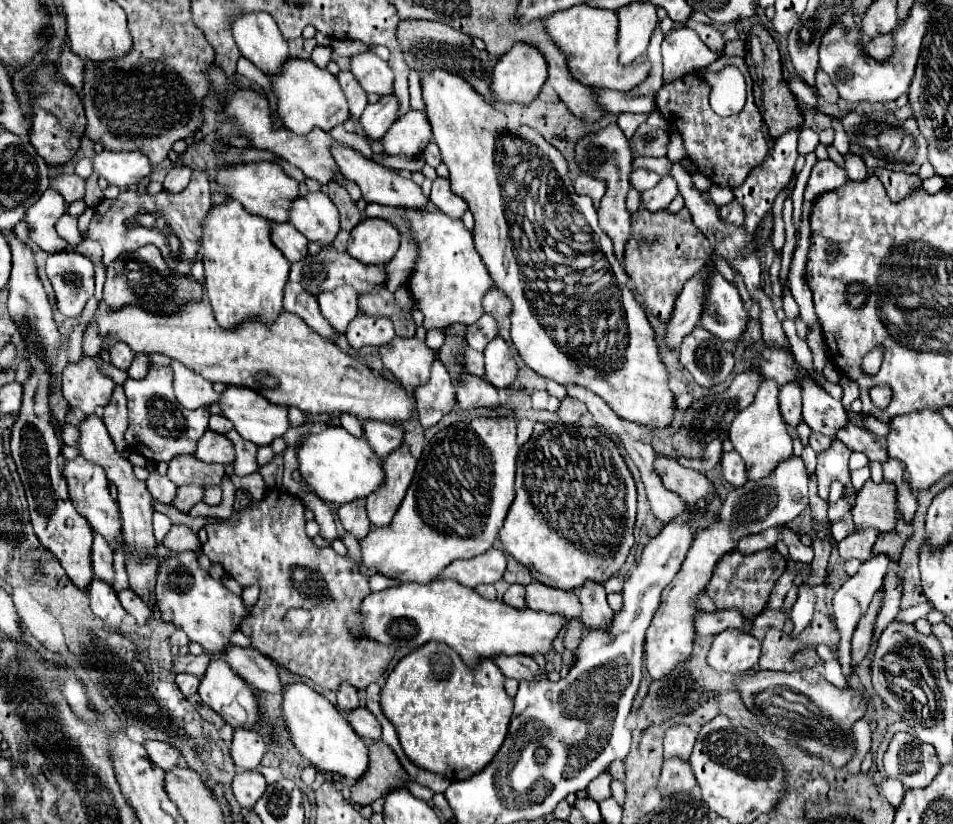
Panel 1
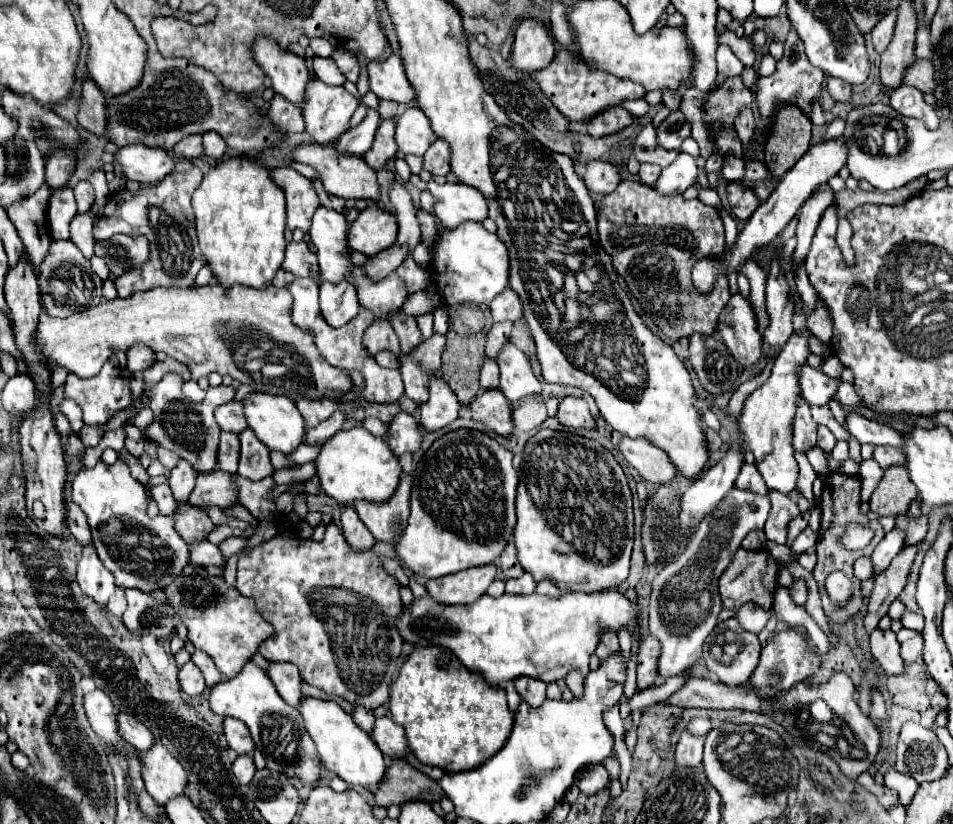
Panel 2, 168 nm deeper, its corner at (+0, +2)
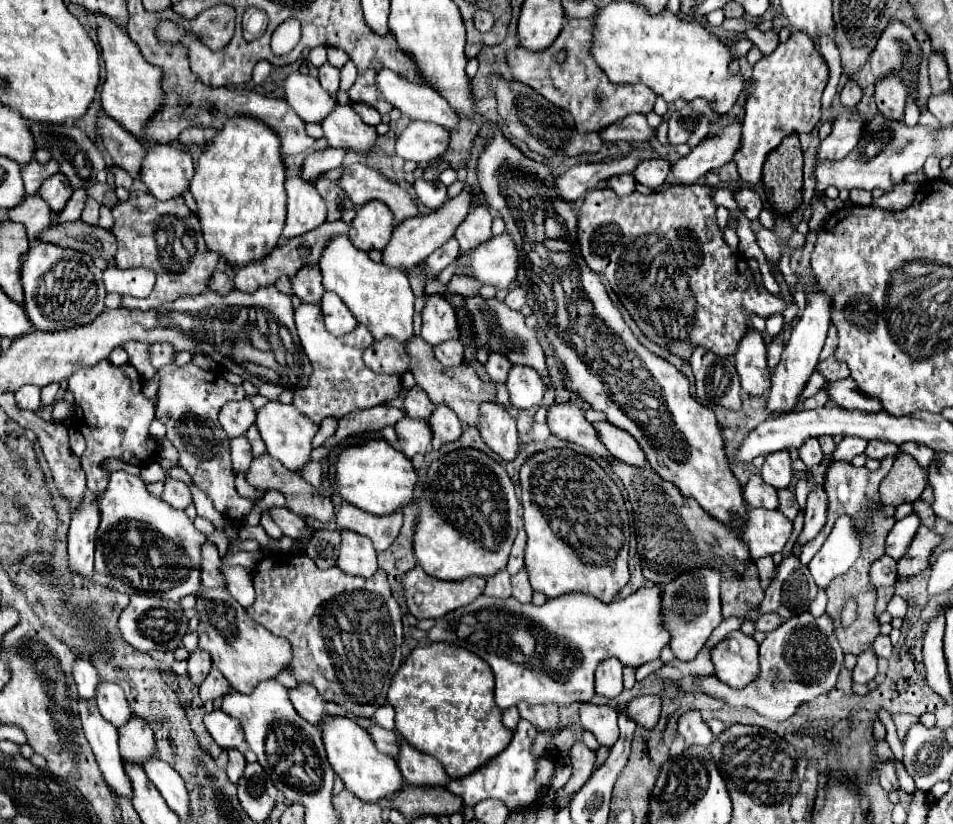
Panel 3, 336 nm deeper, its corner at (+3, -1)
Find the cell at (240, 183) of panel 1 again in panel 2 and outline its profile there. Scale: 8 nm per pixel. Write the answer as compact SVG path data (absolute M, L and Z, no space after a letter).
M276 168L272 170L272 178L286 194L286 226L290 230L300 228L302 232L308 232L312 214L320 206L312 180L304 178L294 168Z

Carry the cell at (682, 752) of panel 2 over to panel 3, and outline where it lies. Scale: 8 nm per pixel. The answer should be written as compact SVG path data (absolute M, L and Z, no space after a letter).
M687 711L679 717L679 725L677 725L679 735L685 739L687 747L699 745L699 747L709 747L713 741L713 735L709 731L709 727L705 725L705 721L701 719L699 711Z

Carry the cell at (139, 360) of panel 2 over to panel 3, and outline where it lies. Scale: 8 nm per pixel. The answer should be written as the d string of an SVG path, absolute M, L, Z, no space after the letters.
M151 345L151 347L149 347L149 361L151 361L151 365L153 365L155 369L171 363L171 359L173 359L171 347L159 347L159 345Z

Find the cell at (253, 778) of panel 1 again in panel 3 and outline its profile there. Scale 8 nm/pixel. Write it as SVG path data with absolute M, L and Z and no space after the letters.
M227 749L227 755L229 755L229 771L227 771L227 775L229 775L229 779L233 783L237 783L241 779L243 771L245 771L247 761L245 761L243 753L237 751L237 749Z

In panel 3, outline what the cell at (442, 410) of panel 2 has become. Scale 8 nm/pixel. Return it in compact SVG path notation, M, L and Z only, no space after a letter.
M437 405L429 417L429 425L433 431L433 449L439 449L447 441L459 439L463 425L459 417L445 405Z

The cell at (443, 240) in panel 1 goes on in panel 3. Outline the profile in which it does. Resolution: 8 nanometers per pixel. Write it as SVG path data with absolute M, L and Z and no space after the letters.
M507 233L493 237L455 259L455 273L477 279L481 285L507 289L517 275L519 257Z

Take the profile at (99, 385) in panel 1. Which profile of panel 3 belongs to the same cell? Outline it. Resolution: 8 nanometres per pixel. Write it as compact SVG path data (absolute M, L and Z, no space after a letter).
M103 361L99 363L99 367L85 367L69 379L69 391L75 395L73 425L83 433L87 441L87 449L81 455L81 467L87 475L87 489L95 495L103 491L103 483L107 481L107 471L99 467L103 459L115 457L123 463L137 467L143 467L153 461L157 443L149 435L149 425L153 421L155 407L153 401L145 399L141 387L143 377L131 363L115 367L111 361Z

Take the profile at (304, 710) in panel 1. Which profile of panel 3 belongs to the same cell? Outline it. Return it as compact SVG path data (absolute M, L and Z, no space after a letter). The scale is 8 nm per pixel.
M331 715L325 719L325 723L323 721L319 723L319 729L333 771L341 777L345 789L349 789L355 797L363 801L377 801L383 797L391 797L395 791L403 787L403 777L399 775L395 759L375 751L375 745L371 743L367 731L359 727L353 719Z

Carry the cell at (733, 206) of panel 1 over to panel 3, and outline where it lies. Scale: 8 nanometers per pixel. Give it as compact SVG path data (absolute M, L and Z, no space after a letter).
M737 189L737 191L733 191L733 199L735 199L739 211L749 221L755 219L755 217L759 217L759 213L763 209L763 203L761 203L761 197L753 189Z

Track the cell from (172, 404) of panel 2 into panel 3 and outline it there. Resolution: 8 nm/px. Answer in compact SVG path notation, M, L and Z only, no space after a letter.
M193 363L183 367L165 365L159 369L159 389L163 391L163 405L155 409L155 417L167 427L167 439L179 451L181 467L193 477L193 483L213 501L215 509L229 521L239 523L253 507L251 499L245 499L235 489L235 473L231 471L229 437L217 421L219 409L227 401L245 399L243 387L227 383L219 373L197 369Z

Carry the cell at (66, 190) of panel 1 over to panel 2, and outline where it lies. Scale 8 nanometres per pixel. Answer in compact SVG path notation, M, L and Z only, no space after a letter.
M78 182L74 188L74 196L78 202L78 212L84 214L92 208L94 204L94 188L90 186L90 182Z

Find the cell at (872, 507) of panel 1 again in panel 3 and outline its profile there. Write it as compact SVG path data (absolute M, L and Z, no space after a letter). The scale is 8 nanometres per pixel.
M899 453L895 457L893 469L881 481L879 495L881 495L883 505L899 507L905 501L911 503L919 499L925 485L927 485L927 479L923 475L923 469L915 463L915 459L911 459L911 455Z

